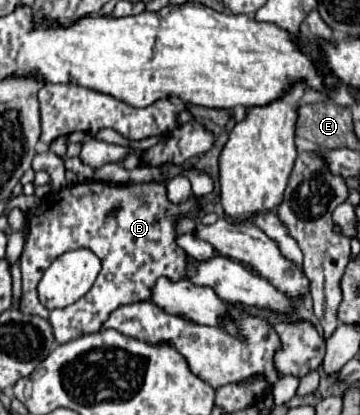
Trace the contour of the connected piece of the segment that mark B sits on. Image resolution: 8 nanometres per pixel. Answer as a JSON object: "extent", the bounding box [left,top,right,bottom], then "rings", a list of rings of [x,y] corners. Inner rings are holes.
{"extent":[20,181,200,343],"rings":[[[86,181],[86,183],[74,183],[66,185],[60,191],[52,193],[50,197],[42,199],[36,211],[26,213],[26,231],[24,231],[24,251],[20,257],[20,269],[22,269],[22,301],[20,311],[32,313],[48,319],[52,327],[56,329],[56,341],[66,343],[72,339],[78,339],[88,333],[98,333],[110,313],[122,305],[132,305],[138,301],[146,301],[152,295],[152,287],[160,277],[166,277],[170,281],[182,281],[188,279],[188,255],[184,249],[176,243],[176,221],[180,217],[196,217],[200,211],[198,199],[192,195],[186,203],[174,205],[166,197],[166,183],[164,181],[148,181],[148,183],[132,183],[132,185],[114,185],[114,183],[102,183],[102,181]],[[112,207],[118,207],[114,215],[110,215]],[[72,249],[90,249],[100,261],[102,271],[92,285],[92,289],[74,305],[68,305],[64,309],[46,309],[36,295],[36,285],[48,265],[60,257],[66,251]]]}

